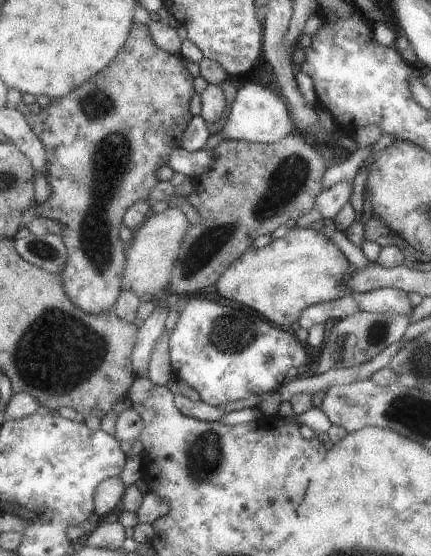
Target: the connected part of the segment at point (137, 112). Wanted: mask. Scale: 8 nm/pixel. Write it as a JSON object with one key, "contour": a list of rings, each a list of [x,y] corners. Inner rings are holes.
{"contour":[[[133,23],[126,41],[105,68],[66,95],[50,99],[52,103],[40,108],[38,113],[21,113],[45,149],[45,179],[50,185],[50,197],[35,205],[35,211],[38,217],[54,220],[63,227],[59,236],[67,258],[58,275],[68,299],[84,311],[96,313],[113,306],[125,264],[126,249],[118,236],[121,217],[138,201],[152,202],[148,194],[159,181],[156,172],[170,152],[179,147],[181,133],[190,121],[188,101],[194,95],[193,77],[184,62],[179,53],[169,54],[158,49],[145,25]]]}

